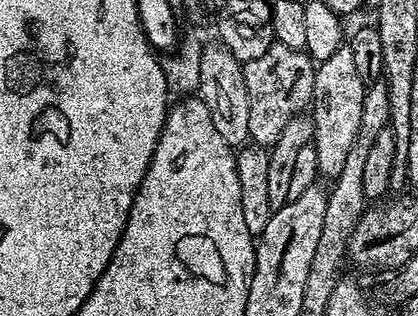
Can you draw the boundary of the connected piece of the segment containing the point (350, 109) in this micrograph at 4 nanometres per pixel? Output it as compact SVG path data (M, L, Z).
M347 43L340 44L328 59L316 65L310 116L313 121L312 141L318 155L321 178L335 179L342 171L346 155L349 154L350 147L358 135L358 127L362 124L365 88L364 81L354 67L354 54Z

